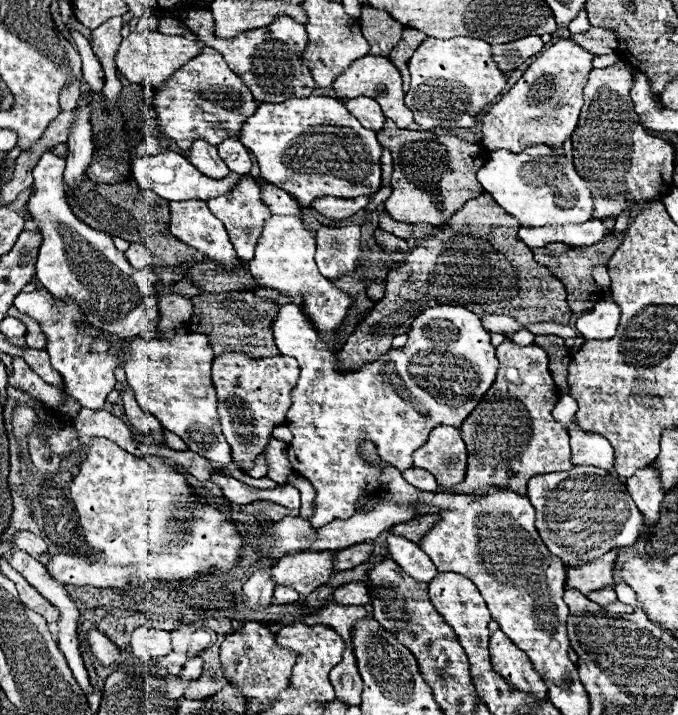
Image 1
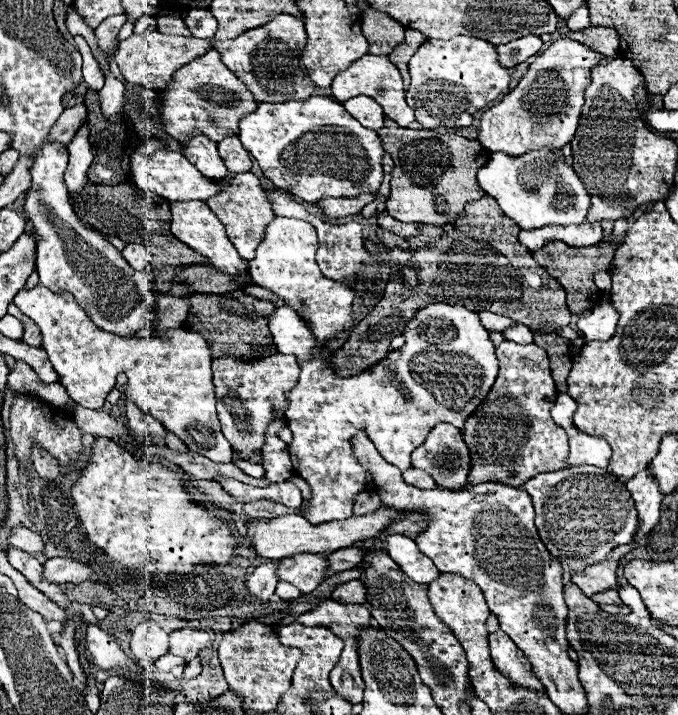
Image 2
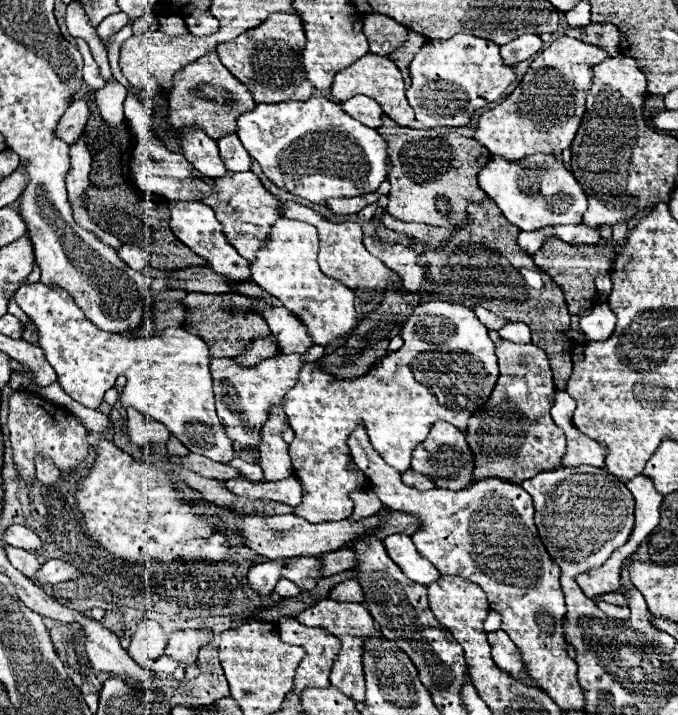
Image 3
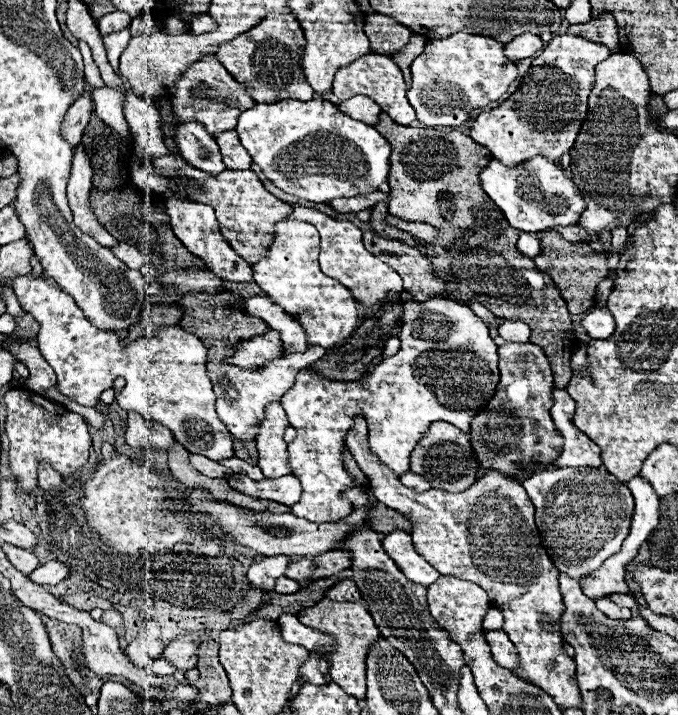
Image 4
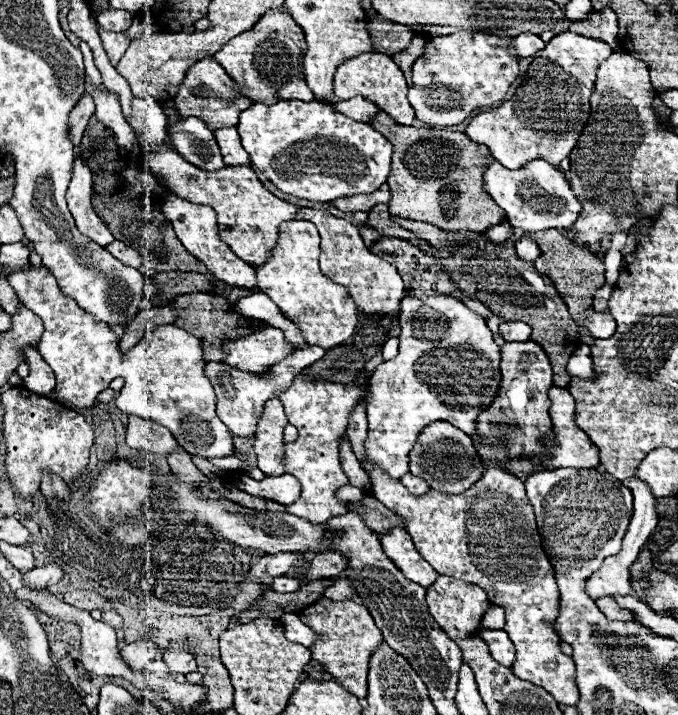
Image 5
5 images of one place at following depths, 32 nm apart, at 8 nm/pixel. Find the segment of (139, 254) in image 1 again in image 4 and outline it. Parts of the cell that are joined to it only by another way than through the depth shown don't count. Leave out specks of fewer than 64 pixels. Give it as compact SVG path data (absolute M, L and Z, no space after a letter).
M119 242L110 249L128 268L132 268L132 270L142 270L142 266L144 266L144 262L146 262L146 256L135 246Z

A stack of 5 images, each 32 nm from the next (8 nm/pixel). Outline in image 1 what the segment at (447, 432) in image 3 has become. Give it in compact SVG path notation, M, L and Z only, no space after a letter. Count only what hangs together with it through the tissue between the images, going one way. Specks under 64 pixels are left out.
M454 426L434 428L428 442L414 454L414 466L432 472L440 486L460 484L466 472L466 446L460 430Z

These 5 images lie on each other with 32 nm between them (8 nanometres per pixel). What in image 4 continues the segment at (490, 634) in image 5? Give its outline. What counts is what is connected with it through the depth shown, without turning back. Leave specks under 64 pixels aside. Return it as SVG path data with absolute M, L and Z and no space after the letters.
M502 630L486 632L486 640L488 640L490 648L492 648L492 658L496 660L496 664L516 672L516 668L518 668L518 654L516 654L516 646L510 642L508 634L502 632Z

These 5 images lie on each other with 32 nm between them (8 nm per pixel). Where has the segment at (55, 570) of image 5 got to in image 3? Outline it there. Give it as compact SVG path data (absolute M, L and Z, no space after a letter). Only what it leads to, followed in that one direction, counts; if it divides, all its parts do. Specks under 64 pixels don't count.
M60 558L46 560L46 564L42 564L40 572L36 574L36 578L40 578L40 582L44 584L60 584L68 580L78 580L80 576L84 576L84 572L76 564L64 562Z

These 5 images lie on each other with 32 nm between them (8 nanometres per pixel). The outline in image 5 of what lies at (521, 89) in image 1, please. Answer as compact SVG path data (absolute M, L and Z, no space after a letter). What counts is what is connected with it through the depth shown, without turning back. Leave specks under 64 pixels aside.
M572 32L554 36L532 60L516 94L492 112L474 116L466 128L466 136L488 146L492 156L506 168L522 168L534 158L544 158L558 166L574 148L580 128L584 128L584 120L588 120L588 96L596 82L596 64L610 54L612 48L598 40Z

